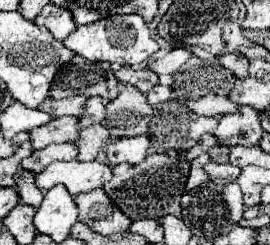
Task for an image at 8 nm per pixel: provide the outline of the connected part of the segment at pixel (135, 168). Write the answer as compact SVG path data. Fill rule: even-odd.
M152 153L146 157L146 161L138 165L120 163L112 169L112 181L104 185L104 191L110 195L110 199L126 213L132 221L138 219L162 219L166 215L178 215L180 213L180 197L186 191L186 181L190 175L190 163L186 161L184 153L170 157Z

